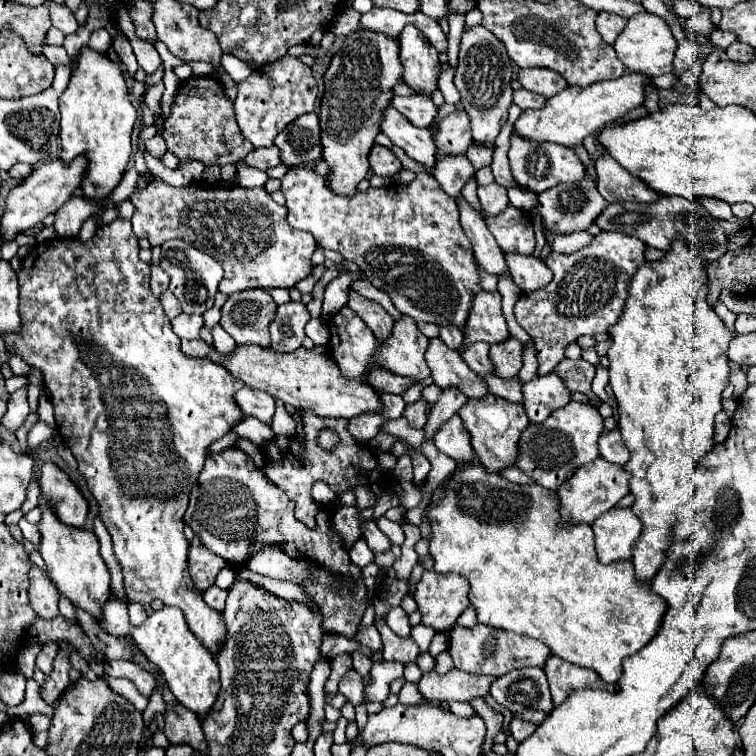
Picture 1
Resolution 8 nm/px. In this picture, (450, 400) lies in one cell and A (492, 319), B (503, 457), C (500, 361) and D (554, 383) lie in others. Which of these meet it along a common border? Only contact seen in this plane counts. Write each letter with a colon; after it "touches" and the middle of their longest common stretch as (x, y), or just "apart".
A: apart
B: touches (462, 406)
C: apart
D: apart

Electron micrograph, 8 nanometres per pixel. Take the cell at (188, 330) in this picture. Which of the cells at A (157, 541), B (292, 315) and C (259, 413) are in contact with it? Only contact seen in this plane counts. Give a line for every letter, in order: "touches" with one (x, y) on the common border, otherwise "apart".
A: touches (172, 330)
B: apart
C: apart

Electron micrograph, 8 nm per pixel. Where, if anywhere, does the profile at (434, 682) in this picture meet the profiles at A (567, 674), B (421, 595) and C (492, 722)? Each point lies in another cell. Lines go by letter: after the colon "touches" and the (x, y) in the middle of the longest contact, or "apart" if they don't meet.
A: apart
B: apart
C: touches (476, 697)

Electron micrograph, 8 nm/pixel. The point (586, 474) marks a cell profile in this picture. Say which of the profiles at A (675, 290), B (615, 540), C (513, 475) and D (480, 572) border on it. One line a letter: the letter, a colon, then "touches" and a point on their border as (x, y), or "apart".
A: touches (627, 478)
B: touches (602, 514)
C: apart
D: touches (558, 515)

